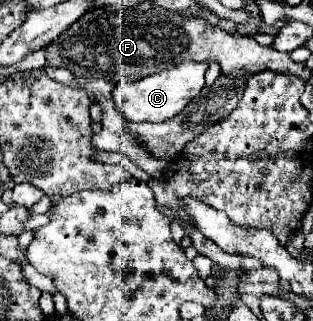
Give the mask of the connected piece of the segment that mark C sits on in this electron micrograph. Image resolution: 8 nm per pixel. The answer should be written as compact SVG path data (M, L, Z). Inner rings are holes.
M186 61L176 65L170 71L148 75L146 79L140 79L134 83L118 83L116 91L112 92L112 99L116 101L118 109L126 115L130 123L142 123L142 121L162 123L178 115L190 103L190 99L200 93L200 89L204 87L206 69L208 69L208 63Z

